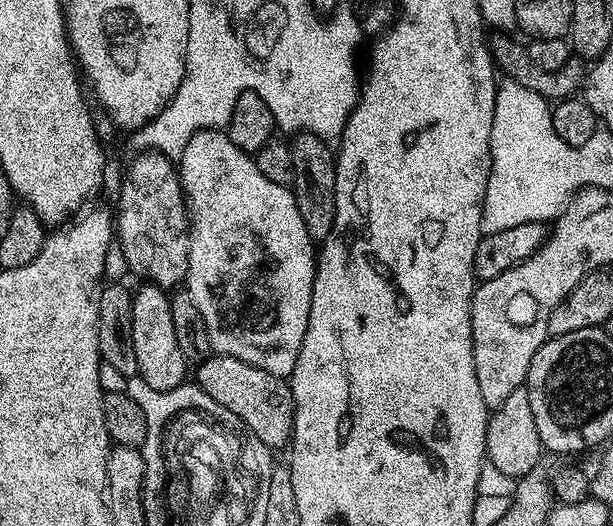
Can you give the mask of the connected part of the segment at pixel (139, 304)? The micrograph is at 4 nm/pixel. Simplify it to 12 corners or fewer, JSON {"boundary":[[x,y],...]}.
{"boundary":[[133,291],[137,375],[151,389],[186,382],[170,296]]}

